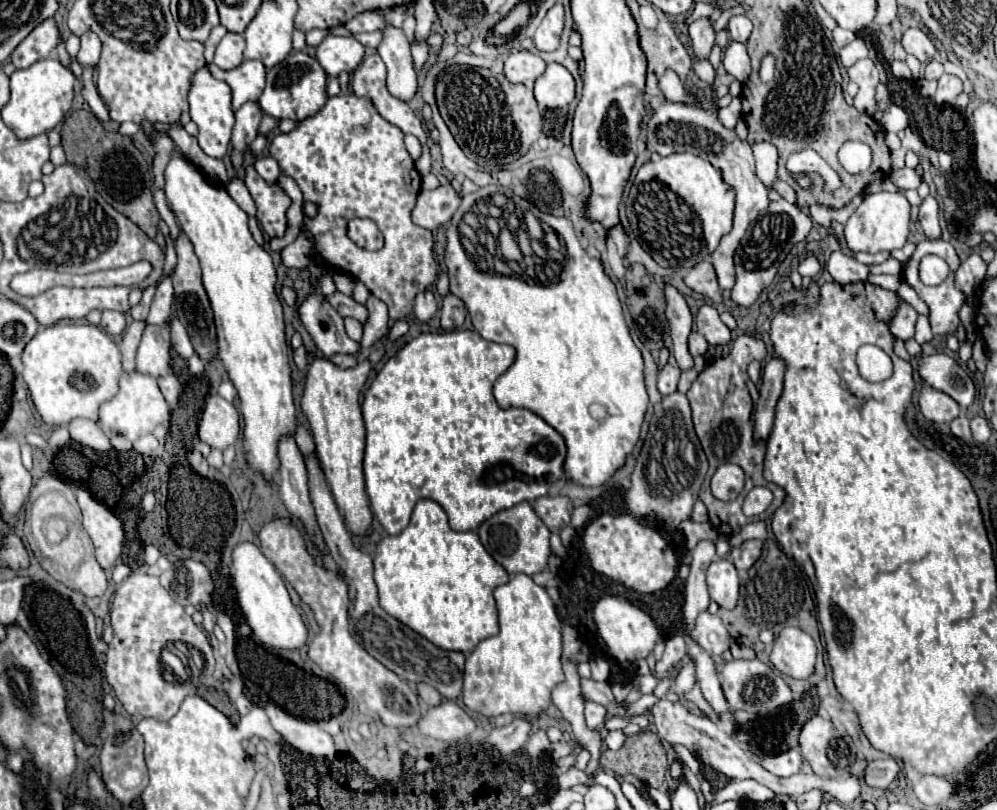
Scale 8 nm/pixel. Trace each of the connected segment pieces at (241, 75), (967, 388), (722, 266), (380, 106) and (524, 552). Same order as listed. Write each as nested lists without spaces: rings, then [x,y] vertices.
[[[243,60],[233,70],[221,70],[215,64],[209,64],[209,70],[217,80],[223,80],[231,86],[233,110],[249,100],[259,100],[265,88],[265,66],[261,60]]]
[[[947,354],[919,356],[917,372],[921,380],[925,380],[931,388],[949,394],[961,408],[967,408],[975,400],[975,386],[969,372]]]
[[[663,102],[657,106],[653,116],[647,122],[647,146],[655,150],[659,156],[669,156],[675,152],[691,152],[695,156],[701,156],[703,160],[709,160],[713,166],[717,166],[723,176],[727,178],[727,184],[733,186],[737,194],[737,204],[735,204],[735,220],[733,220],[733,230],[725,234],[719,242],[719,248],[711,254],[713,256],[713,266],[719,278],[719,286],[723,290],[733,288],[735,284],[735,268],[733,268],[733,254],[745,236],[747,226],[757,218],[765,206],[769,206],[767,198],[767,188],[761,184],[761,180],[755,174],[755,160],[751,146],[741,140],[735,130],[729,130],[723,126],[719,120],[719,114],[713,110],[697,108],[697,106],[685,106],[685,104],[673,104],[673,102]]]
[[[379,54],[365,56],[351,78],[351,88],[355,96],[369,98],[377,112],[393,124],[393,112],[413,112],[407,104],[393,98],[385,88],[385,64]]]
[[[521,502],[509,510],[497,512],[493,518],[485,520],[477,530],[483,546],[487,552],[509,572],[517,574],[523,572],[527,576],[539,574],[547,568],[547,560],[551,556],[549,548],[549,530],[547,526],[537,518],[535,510],[529,502]]]

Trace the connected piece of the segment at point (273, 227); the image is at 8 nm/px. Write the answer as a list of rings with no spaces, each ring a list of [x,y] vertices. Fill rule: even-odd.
[[[253,166],[245,168],[245,184],[257,204],[257,220],[263,230],[269,236],[283,238],[287,230],[287,210],[291,206],[291,198],[277,182],[265,182]]]

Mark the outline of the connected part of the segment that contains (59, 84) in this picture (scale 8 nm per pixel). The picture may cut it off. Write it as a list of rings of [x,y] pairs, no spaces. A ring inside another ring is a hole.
[[[55,58],[37,60],[25,70],[11,74],[11,100],[3,110],[3,122],[17,134],[17,138],[31,138],[55,128],[71,108],[73,88],[77,76]]]

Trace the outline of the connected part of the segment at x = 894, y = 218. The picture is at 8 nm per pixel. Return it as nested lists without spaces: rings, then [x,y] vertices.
[[[877,192],[867,194],[861,202],[861,206],[851,214],[851,218],[845,224],[845,240],[853,254],[857,252],[889,252],[895,248],[901,248],[907,242],[909,236],[909,212],[911,204],[901,192]]]

